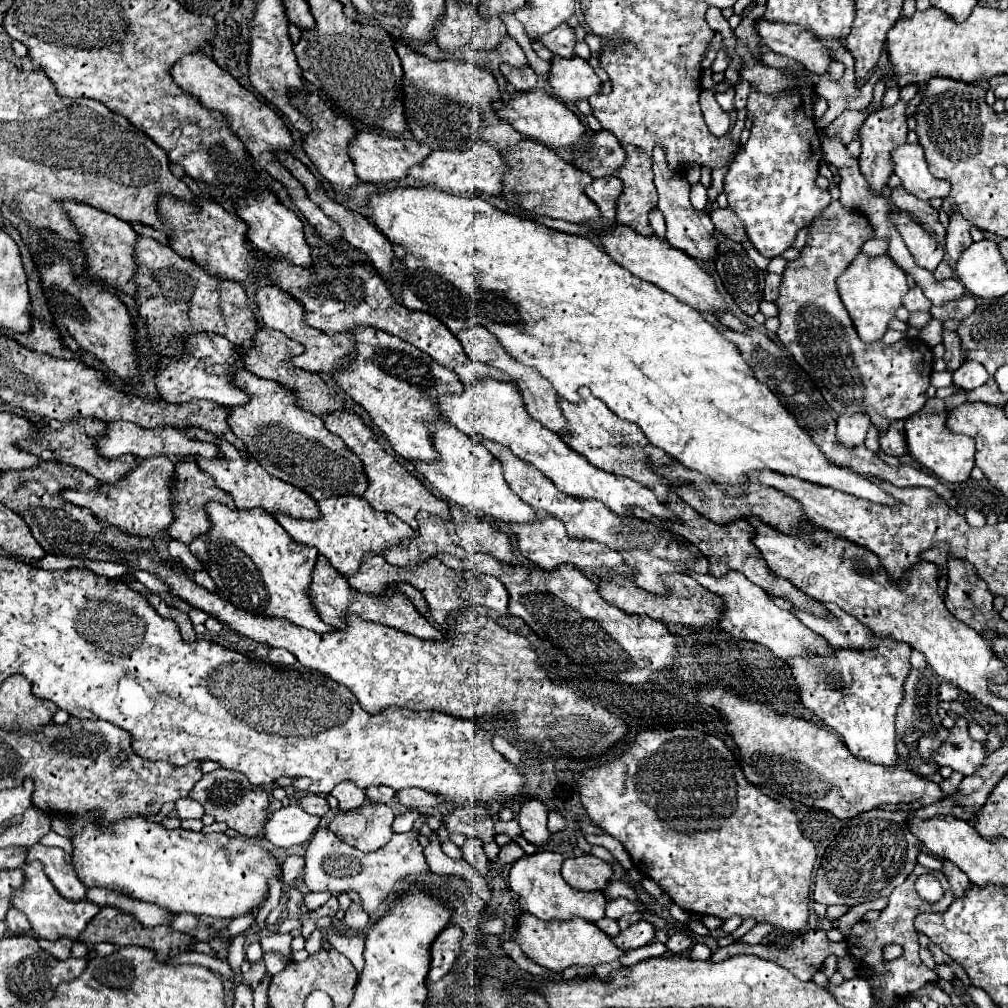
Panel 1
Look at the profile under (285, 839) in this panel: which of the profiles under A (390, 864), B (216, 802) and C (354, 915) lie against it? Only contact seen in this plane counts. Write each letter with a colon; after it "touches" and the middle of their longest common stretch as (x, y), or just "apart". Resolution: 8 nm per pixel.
A: touches (313, 834)
B: touches (264, 825)
C: apart

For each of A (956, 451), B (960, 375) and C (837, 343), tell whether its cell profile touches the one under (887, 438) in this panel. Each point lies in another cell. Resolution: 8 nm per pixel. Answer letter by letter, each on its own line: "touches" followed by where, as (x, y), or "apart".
A: touches (905, 436)
B: apart
C: touches (890, 424)

